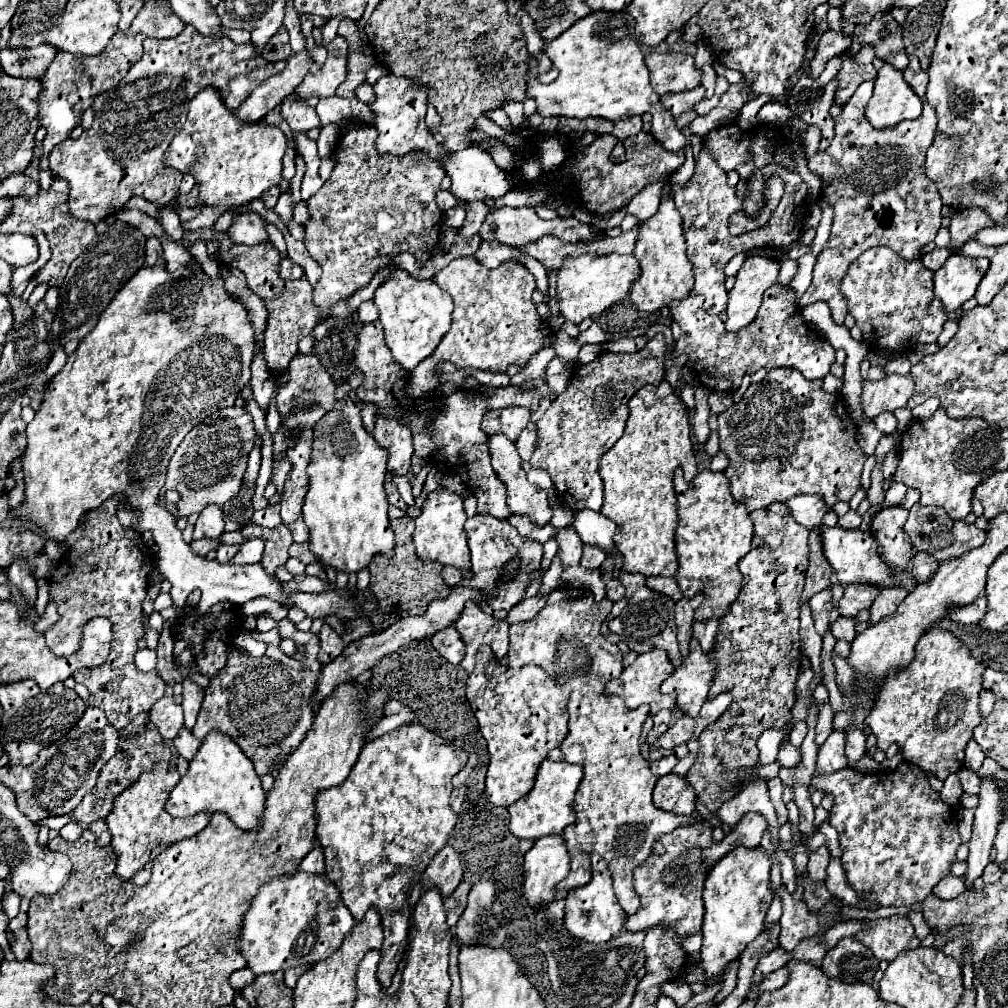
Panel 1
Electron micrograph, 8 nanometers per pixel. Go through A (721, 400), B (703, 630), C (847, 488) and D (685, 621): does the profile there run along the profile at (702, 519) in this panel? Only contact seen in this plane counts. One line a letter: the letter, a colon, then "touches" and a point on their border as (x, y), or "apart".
A: apart
B: touches (707, 620)
C: touches (732, 495)
D: touches (701, 602)

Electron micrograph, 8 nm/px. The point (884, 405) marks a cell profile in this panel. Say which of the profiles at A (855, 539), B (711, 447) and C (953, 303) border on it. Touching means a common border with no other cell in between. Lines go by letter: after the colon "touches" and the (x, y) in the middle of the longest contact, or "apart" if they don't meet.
A: apart
B: apart
C: apart

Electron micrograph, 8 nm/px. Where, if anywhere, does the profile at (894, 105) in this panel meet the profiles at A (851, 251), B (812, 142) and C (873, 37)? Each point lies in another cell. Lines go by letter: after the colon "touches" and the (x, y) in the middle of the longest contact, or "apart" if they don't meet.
A: touches (891, 126)
B: apart
C: touches (894, 66)

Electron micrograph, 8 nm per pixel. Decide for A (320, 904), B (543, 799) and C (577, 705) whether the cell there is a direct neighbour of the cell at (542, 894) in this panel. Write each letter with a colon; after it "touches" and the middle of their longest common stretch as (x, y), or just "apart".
A: apart
B: touches (548, 835)
C: touches (569, 863)

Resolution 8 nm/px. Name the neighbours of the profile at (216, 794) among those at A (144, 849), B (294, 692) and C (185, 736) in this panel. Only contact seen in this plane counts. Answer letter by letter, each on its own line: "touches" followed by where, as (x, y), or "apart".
A: touches (182, 817)
B: touches (237, 745)
C: touches (196, 752)

